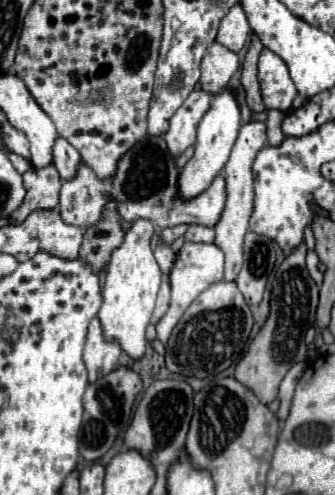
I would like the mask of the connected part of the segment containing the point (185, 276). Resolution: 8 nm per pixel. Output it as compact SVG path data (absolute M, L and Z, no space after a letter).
M185 243L175 257L175 265L171 269L171 305L163 319L157 323L157 339L167 343L175 323L179 323L185 309L203 293L209 285L223 281L223 251L215 243Z

